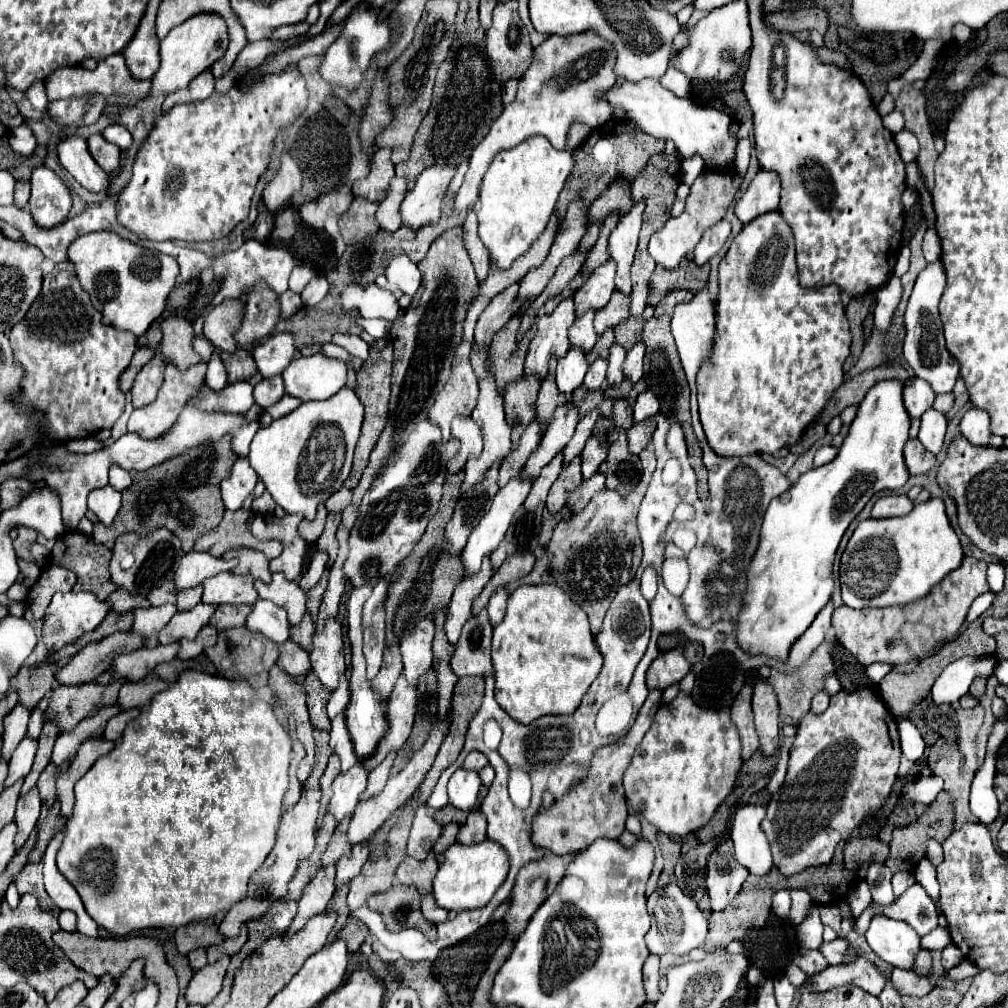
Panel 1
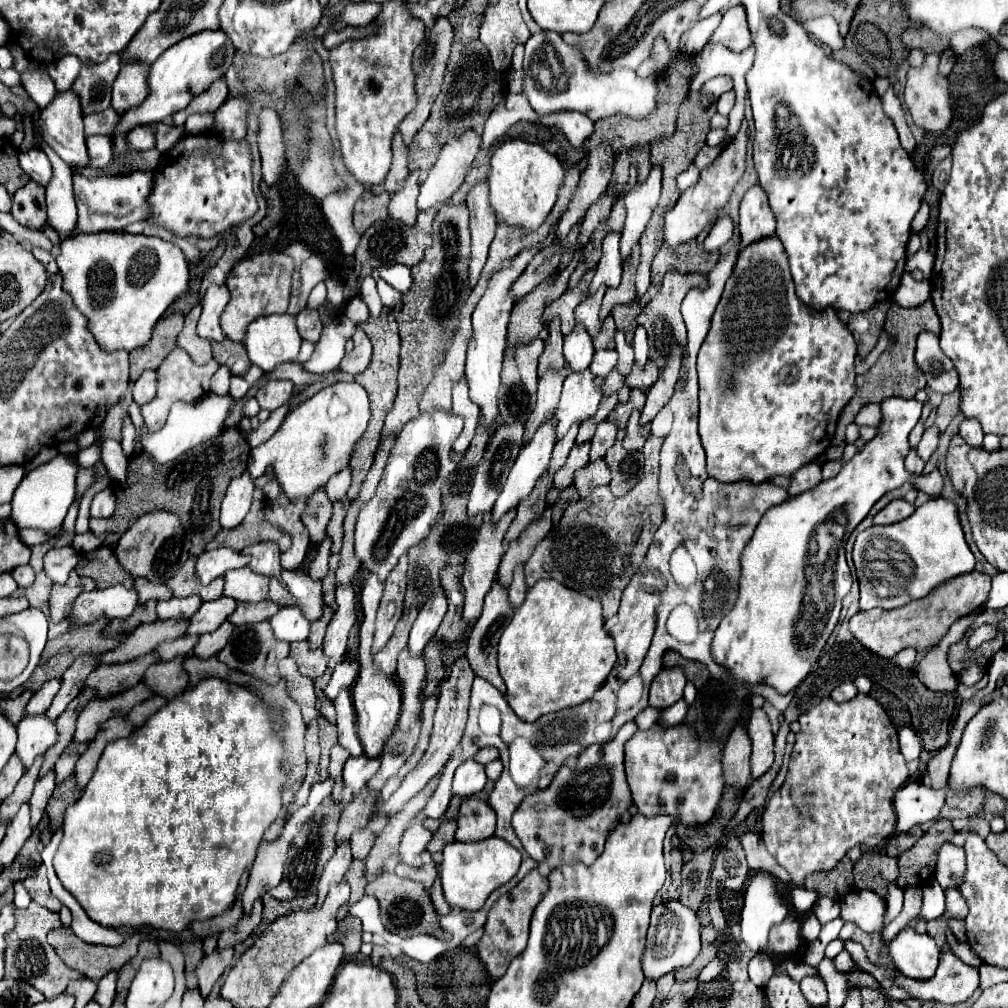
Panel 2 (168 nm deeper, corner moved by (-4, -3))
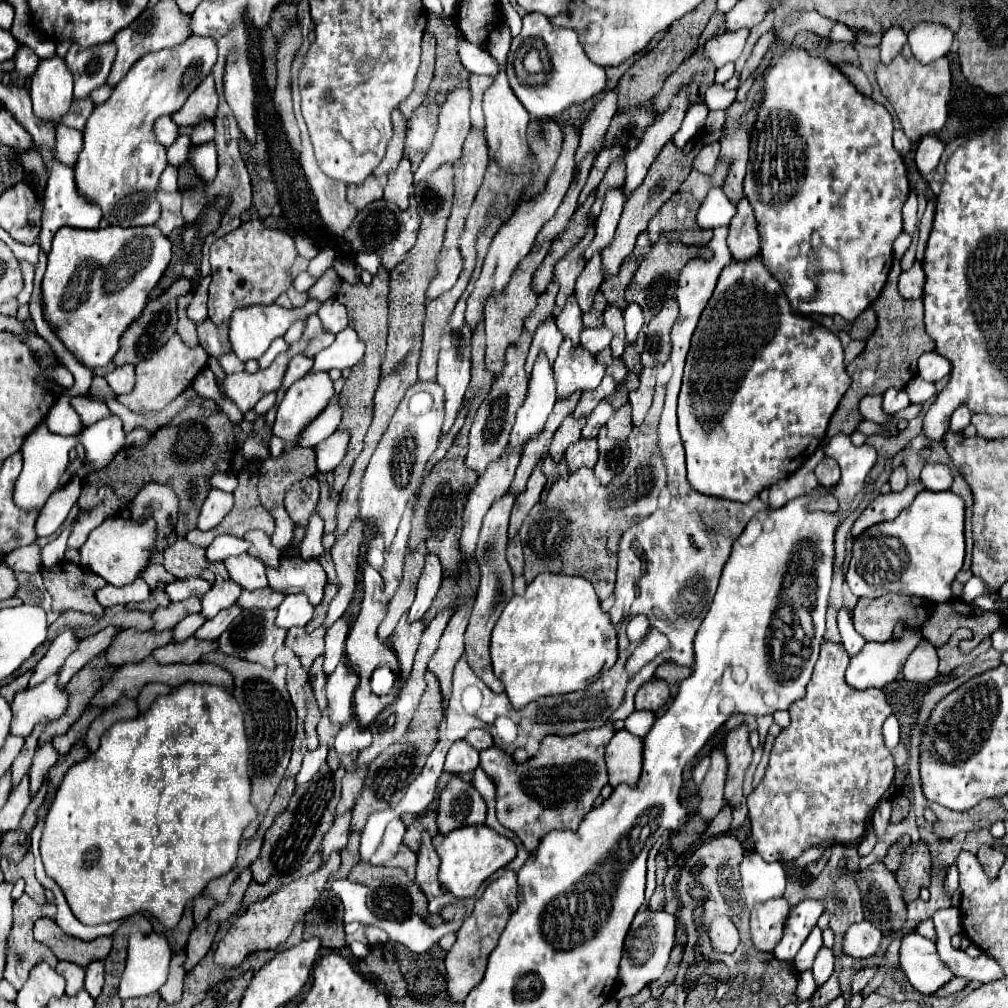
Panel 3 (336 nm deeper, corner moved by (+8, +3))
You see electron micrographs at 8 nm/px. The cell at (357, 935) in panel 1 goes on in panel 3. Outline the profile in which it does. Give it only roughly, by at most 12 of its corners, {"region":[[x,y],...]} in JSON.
{"region":[[322,892],[306,916],[304,938],[344,946],[344,906]]}

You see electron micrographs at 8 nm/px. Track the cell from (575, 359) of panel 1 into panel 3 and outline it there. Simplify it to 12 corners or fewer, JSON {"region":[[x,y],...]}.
{"region":[[572,294],[556,324],[572,342],[580,342],[582,310]]}

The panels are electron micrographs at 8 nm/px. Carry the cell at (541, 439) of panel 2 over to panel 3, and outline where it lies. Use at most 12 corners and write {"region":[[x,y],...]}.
{"region":[[542,352],[508,444],[544,428],[556,402],[554,370]]}

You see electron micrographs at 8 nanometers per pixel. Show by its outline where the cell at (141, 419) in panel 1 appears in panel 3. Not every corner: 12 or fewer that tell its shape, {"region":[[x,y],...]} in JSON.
{"region":[[174,334],[136,364],[132,392],[118,402],[160,412],[206,366],[202,346]]}

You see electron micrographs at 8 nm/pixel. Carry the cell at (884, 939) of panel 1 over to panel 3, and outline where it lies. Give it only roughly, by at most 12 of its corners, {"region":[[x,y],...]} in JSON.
{"region":[[918,932],[904,936],[900,966],[922,994],[954,978],[936,944]]}

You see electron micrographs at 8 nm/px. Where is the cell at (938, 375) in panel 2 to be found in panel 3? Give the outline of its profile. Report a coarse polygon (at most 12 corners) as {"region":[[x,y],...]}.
{"region":[[936,352],[922,354],[918,374],[926,382],[948,376],[952,364]]}

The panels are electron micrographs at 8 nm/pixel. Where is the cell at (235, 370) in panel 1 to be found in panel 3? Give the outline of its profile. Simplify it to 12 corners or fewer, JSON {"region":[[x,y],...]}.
{"region":[[198,324],[200,346],[218,358],[230,352],[228,326]]}

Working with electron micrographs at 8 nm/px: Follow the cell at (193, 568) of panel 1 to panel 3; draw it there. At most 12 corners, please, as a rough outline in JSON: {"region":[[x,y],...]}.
{"region":[[222,534],[206,548],[210,562],[238,556],[250,544],[244,538]]}

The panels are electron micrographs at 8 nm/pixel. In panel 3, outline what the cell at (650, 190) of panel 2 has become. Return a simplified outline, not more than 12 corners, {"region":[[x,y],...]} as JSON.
{"region":[[688,90],[648,124],[626,152],[626,196],[642,184],[664,144],[678,132]]}

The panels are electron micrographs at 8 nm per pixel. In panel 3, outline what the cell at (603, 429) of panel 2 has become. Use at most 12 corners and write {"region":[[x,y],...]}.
{"region":[[602,402],[582,428],[584,438],[596,438],[612,414],[612,404]]}

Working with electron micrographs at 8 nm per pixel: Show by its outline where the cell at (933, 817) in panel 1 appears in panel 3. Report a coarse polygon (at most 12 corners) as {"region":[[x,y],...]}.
{"region":[[924,842],[910,844],[896,880],[904,900],[930,886],[932,860]]}

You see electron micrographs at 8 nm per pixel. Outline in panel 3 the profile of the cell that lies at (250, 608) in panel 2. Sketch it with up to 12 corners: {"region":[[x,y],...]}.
{"region":[[270,588],[242,592],[238,606],[278,608],[282,592]]}

